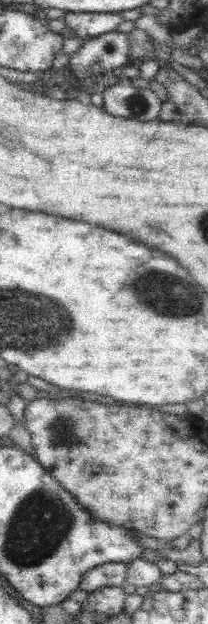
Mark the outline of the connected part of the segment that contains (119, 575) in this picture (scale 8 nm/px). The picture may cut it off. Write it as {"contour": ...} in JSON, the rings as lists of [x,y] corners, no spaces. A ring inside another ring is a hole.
{"contour":[[[106,562],[87,570],[79,584],[79,590],[85,594],[95,591],[104,585],[123,587],[125,584],[125,563]]]}

